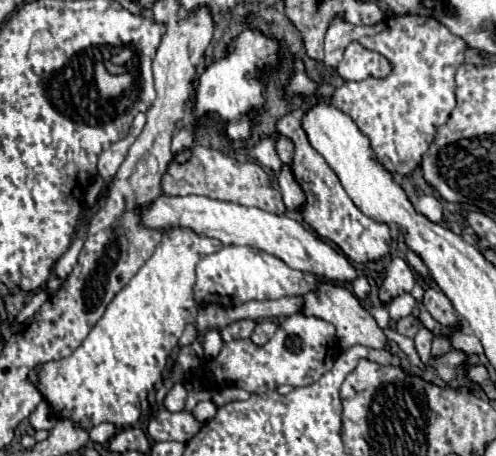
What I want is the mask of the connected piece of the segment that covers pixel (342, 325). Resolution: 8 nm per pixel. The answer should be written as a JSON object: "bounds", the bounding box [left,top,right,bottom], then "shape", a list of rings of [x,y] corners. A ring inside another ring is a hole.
{"bounds":[302,284,390,352],"shape":[[[320,284],[314,292],[308,292],[304,296],[302,314],[308,314],[308,316],[314,316],[314,318],[320,318],[320,320],[326,320],[326,322],[334,324],[336,336],[342,340],[342,348],[362,344],[362,346],[370,346],[370,348],[376,348],[376,350],[388,350],[390,352],[390,344],[388,344],[388,338],[386,338],[384,330],[380,330],[380,326],[368,314],[368,310],[364,310],[360,306],[358,298],[350,290],[346,290],[342,286]]]}

